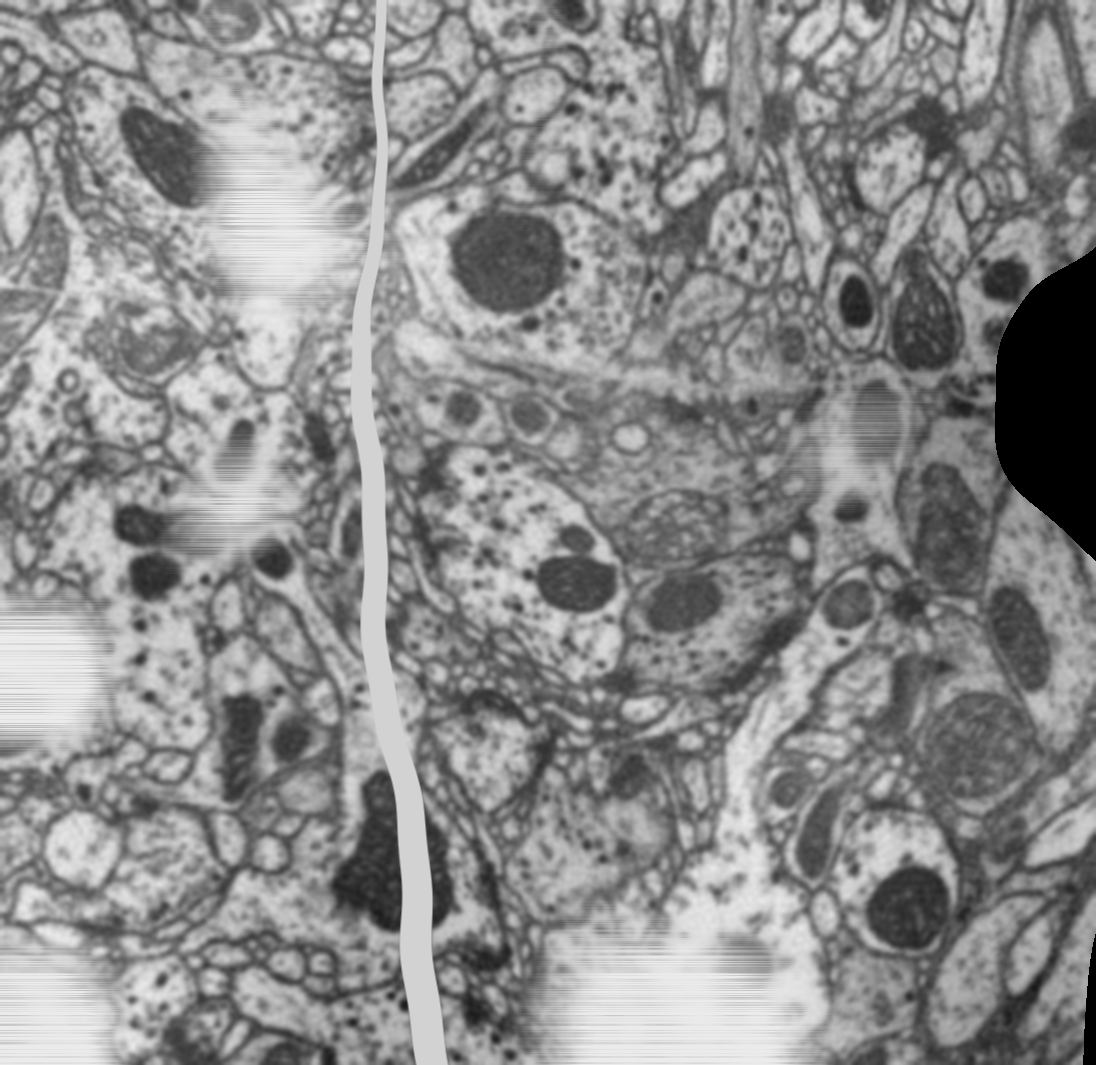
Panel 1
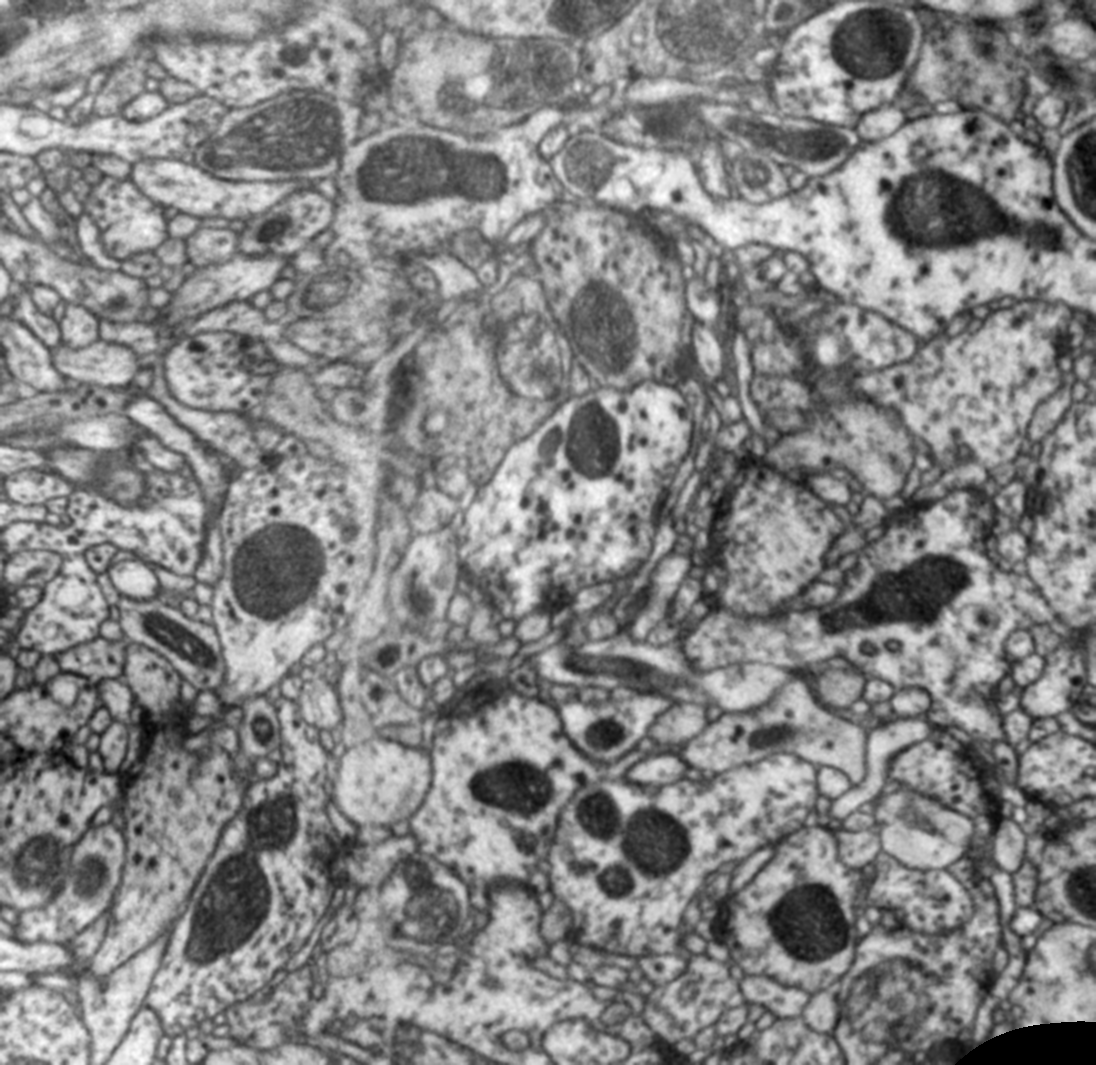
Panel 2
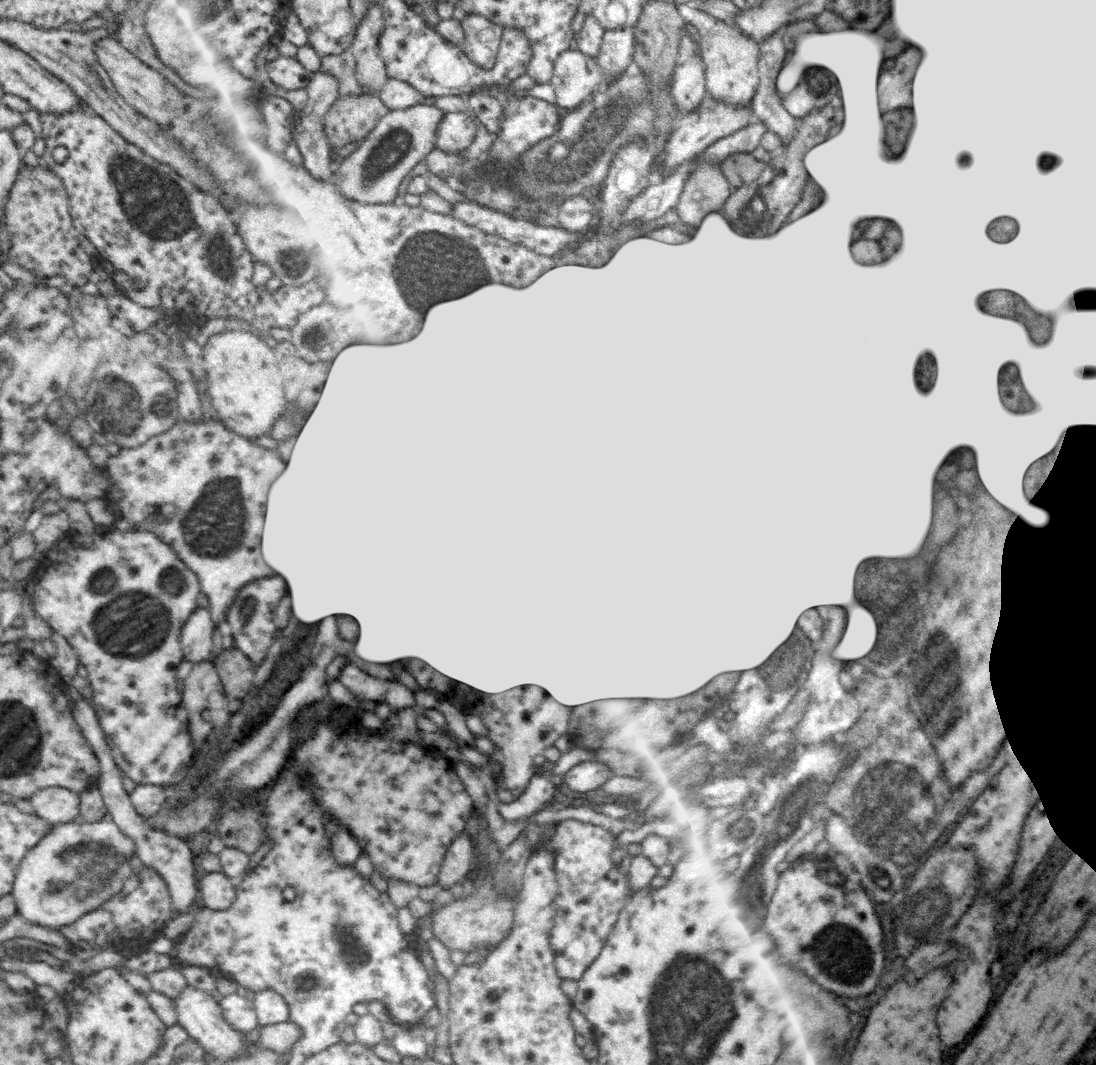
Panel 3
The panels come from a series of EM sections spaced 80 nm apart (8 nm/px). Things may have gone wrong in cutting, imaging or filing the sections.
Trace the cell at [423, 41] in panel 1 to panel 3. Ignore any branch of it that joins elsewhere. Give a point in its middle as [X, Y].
[322, 90]

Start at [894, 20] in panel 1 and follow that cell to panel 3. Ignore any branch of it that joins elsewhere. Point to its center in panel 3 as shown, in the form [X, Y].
[755, 210]

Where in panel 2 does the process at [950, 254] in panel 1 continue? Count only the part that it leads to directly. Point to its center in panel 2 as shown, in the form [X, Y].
[24, 131]

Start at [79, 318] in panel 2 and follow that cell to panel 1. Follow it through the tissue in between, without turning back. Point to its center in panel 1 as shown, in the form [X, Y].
[808, 105]

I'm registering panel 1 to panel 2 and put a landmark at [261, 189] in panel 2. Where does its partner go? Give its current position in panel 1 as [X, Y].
[884, 296]

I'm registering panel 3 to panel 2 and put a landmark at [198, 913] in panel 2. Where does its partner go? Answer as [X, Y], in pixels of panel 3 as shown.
[146, 166]

